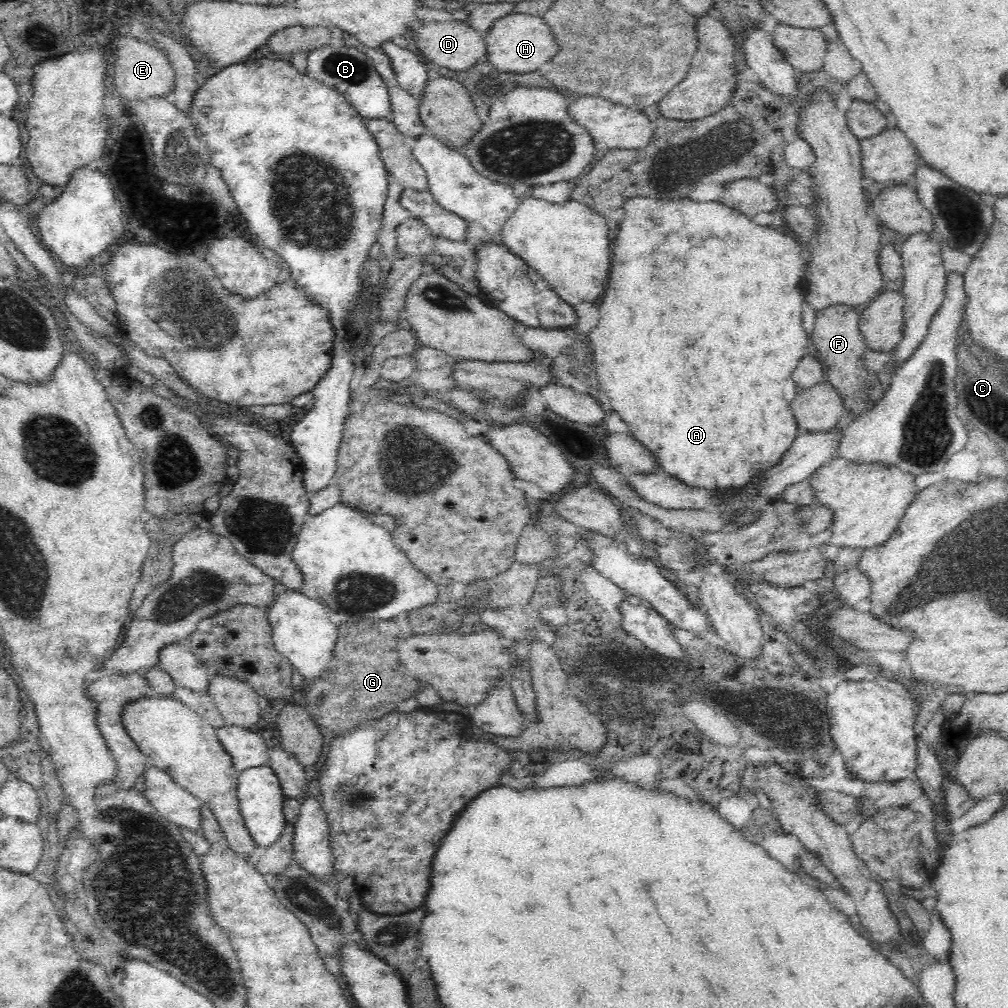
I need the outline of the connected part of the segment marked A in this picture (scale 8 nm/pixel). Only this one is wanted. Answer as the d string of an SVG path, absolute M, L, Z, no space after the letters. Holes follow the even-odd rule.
M636 197L628 200L623 206L630 218L624 220L622 234L616 238L610 282L606 296L600 302L600 322L588 335L594 347L593 367L598 374L599 389L610 396L612 408L628 424L629 433L646 447L655 458L661 472L690 488L706 489L712 497L718 497L730 508L730 498L745 496L745 490L758 481L765 480L766 472L781 462L786 452L794 444L801 432L794 416L791 404L799 391L793 380L793 372L800 358L810 351L806 332L802 324L802 303L805 301L804 270L806 261L800 257L802 247L794 238L779 229L762 226L752 222L742 212L720 203L720 201L694 202L687 198L664 199L661 201ZM662 204L662 218L642 218L648 208Z

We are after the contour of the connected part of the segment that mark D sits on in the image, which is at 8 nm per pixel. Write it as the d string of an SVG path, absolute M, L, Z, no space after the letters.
M456 18L446 22L422 22L418 30L411 32L417 52L431 65L446 67L449 70L468 70L486 54L486 41L483 34L472 28L468 22Z

